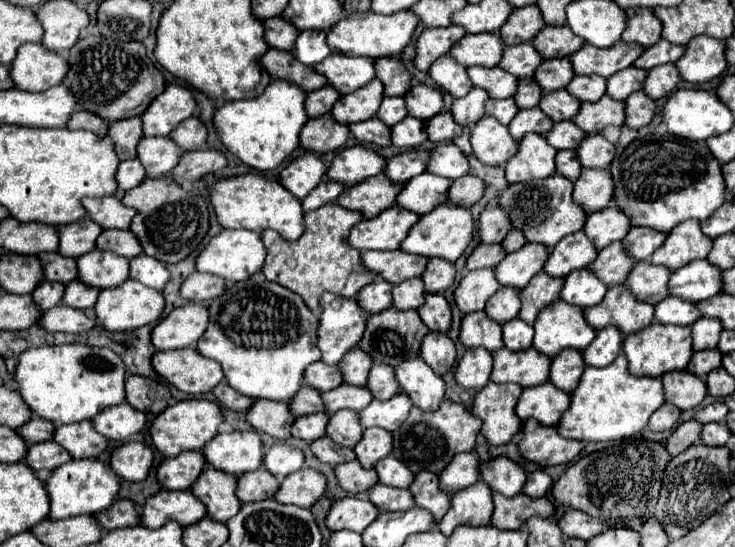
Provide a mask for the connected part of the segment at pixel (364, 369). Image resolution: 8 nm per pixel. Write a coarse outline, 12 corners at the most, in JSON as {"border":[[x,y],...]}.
{"border":[[358,347],[338,365],[346,385],[366,385],[372,359]]}

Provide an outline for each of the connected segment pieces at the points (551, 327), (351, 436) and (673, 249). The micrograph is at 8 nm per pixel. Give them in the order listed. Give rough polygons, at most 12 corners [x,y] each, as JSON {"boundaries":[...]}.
{"boundaries":[[[560,299],[538,313],[532,347],[550,359],[596,337]],[[336,411],[326,435],[310,443],[330,465],[352,461],[362,437],[358,413]],[[684,221],[652,253],[650,263],[674,271],[704,259],[712,239],[700,221]]]}

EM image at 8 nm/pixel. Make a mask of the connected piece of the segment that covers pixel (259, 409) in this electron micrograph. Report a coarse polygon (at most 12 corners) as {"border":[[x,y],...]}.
{"border":[[256,399],[246,421],[258,433],[290,439],[286,403]]}

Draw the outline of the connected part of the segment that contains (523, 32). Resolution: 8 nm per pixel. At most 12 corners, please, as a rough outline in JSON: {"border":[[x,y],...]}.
{"border":[[536,5],[512,11],[500,27],[504,45],[530,41],[544,21]]}

